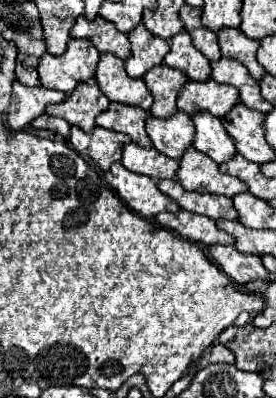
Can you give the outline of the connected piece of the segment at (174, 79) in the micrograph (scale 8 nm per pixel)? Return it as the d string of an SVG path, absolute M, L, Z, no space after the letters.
M161 64L161 66L155 66L149 74L145 74L143 80L155 98L149 112L155 118L173 116L177 112L177 106L175 106L177 94L183 88L183 84L187 82L185 74L181 74L179 70L169 70L169 66Z

